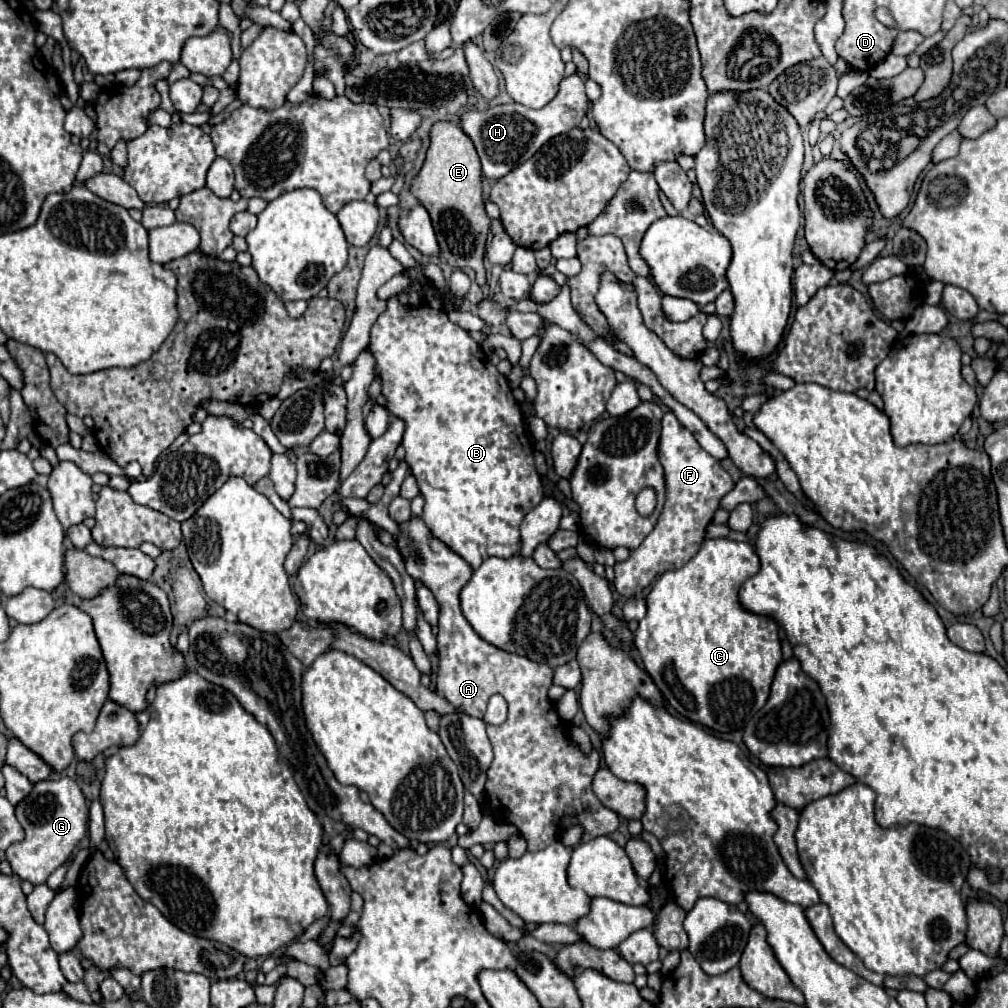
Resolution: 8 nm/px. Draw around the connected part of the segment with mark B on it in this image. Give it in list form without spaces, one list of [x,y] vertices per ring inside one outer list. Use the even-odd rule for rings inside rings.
[[[407,270],[407,276],[413,278],[413,290],[409,294],[397,294],[393,298],[389,298],[387,310],[377,318],[377,322],[371,328],[371,342],[369,342],[369,350],[373,352],[375,360],[377,360],[377,374],[383,380],[383,394],[387,396],[387,410],[399,418],[405,420],[405,434],[403,434],[403,448],[407,452],[405,462],[411,468],[411,474],[417,478],[421,496],[425,498],[425,506],[423,506],[423,522],[427,524],[427,528],[433,532],[435,538],[439,538],[443,544],[447,544],[455,554],[459,554],[473,570],[477,570],[481,566],[481,562],[489,556],[499,556],[499,558],[511,558],[515,554],[519,554],[521,550],[521,534],[519,534],[519,524],[521,518],[525,516],[525,510],[529,504],[533,502],[541,502],[543,498],[543,486],[541,486],[541,478],[535,470],[535,462],[533,462],[533,442],[525,430],[525,420],[519,408],[519,402],[515,400],[509,382],[503,374],[499,374],[499,370],[489,362],[489,358],[483,354],[481,346],[467,334],[467,330],[463,330],[461,326],[449,322],[447,312],[443,308],[443,304],[435,298],[433,294],[433,284],[421,274],[421,270]]]

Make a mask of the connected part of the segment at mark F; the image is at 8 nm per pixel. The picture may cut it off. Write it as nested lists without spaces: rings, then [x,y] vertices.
[[[667,412],[663,416],[661,426],[659,460],[665,470],[665,506],[653,532],[643,540],[643,544],[631,550],[627,562],[617,562],[613,566],[613,584],[617,592],[627,598],[641,594],[645,588],[651,586],[657,576],[667,570],[681,568],[685,562],[689,562],[689,558],[697,554],[721,498],[735,486],[733,478],[721,466],[721,462],[699,446],[695,436],[675,418],[673,412]]]

